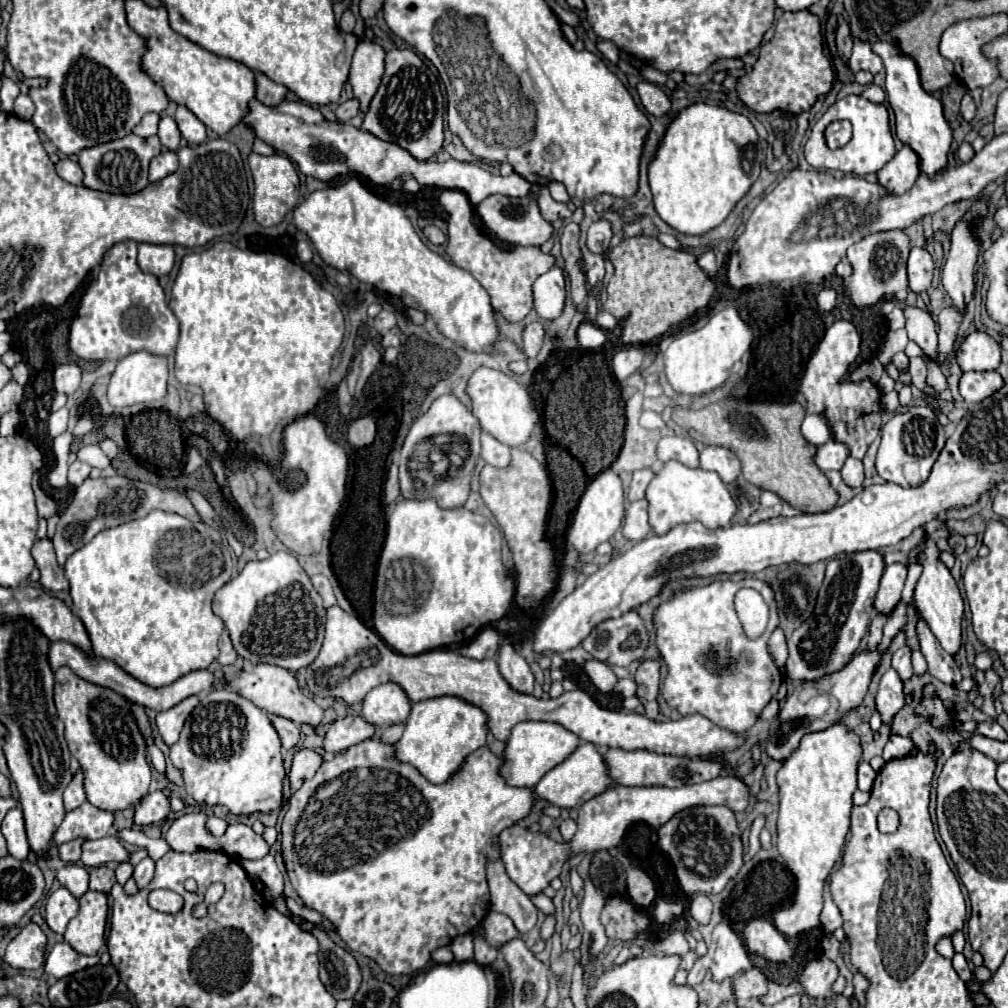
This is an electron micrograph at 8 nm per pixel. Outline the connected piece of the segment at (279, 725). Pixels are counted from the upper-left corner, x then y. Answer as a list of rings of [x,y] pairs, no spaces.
[[[270,716],[270,718],[272,718],[274,728],[276,728],[276,730],[278,730],[278,734],[280,734],[282,748],[284,748],[286,752],[296,748],[296,746],[301,742],[300,726],[298,724],[294,724],[294,722],[288,722],[286,718],[278,718],[278,716]]]

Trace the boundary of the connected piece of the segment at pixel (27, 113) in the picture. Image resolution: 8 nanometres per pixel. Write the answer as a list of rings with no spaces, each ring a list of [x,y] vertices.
[[[22,92],[22,94],[16,98],[16,102],[14,102],[14,114],[20,116],[20,118],[24,118],[24,120],[30,120],[30,118],[32,118],[32,114],[34,114],[34,104],[32,104],[32,100],[30,100],[30,96],[28,96],[26,92]]]

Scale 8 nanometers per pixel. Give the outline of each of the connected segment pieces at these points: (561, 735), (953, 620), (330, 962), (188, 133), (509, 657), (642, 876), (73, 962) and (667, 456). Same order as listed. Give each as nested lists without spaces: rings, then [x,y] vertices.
[[[520,722],[512,728],[508,748],[504,754],[502,776],[512,786],[528,786],[540,782],[540,778],[562,764],[580,744],[580,738],[556,722]]]
[[[926,538],[924,540],[926,548],[924,548],[924,554],[920,558],[922,566],[924,566],[924,572],[916,584],[916,590],[914,590],[914,602],[916,602],[916,608],[920,610],[922,618],[928,622],[930,630],[934,632],[934,636],[938,638],[940,646],[948,652],[948,654],[958,654],[960,646],[962,646],[962,618],[964,618],[964,600],[960,596],[960,590],[958,590],[958,584],[956,580],[952,578],[950,570],[938,560],[938,548],[936,544]]]
[[[316,928],[316,936],[320,940],[318,958],[322,984],[336,1000],[354,998],[362,982],[362,974],[358,970],[356,960],[350,952],[336,946],[320,928]]]
[[[178,106],[174,120],[182,132],[182,138],[186,138],[186,142],[190,146],[202,144],[206,140],[206,126],[186,108],[186,106]]]
[[[504,642],[498,652],[498,668],[500,674],[506,678],[506,682],[518,690],[532,694],[534,688],[534,674],[526,662],[526,658],[516,650],[512,642]]]
[[[630,868],[626,872],[626,882],[628,882],[628,896],[634,904],[648,906],[654,900],[656,896],[654,882],[642,868]]]
[[[58,942],[46,956],[44,970],[48,976],[64,978],[70,974],[76,974],[88,966],[96,966],[100,962],[98,956],[84,956],[78,954],[68,942]]]
[[[666,436],[658,442],[658,458],[662,462],[678,460],[690,468],[698,466],[698,448],[688,436]]]

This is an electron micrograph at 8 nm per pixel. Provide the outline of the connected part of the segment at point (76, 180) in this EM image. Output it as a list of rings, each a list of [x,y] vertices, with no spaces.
[[[62,156],[58,162],[56,162],[56,172],[60,178],[68,180],[70,184],[76,184],[80,186],[82,184],[82,170],[78,166],[78,162],[70,156]]]

